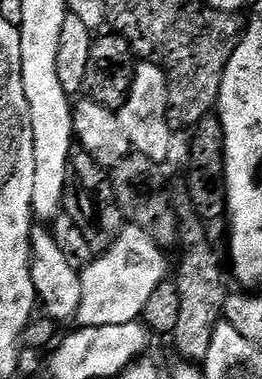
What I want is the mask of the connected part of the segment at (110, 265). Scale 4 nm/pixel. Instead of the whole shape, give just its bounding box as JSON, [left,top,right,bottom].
[76,228,171,328]

